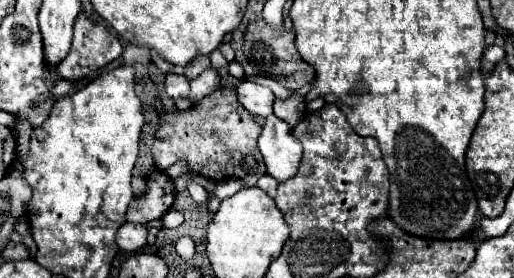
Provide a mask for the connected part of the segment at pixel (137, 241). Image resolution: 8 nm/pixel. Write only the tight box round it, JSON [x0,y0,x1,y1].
[116,223,146,251]

